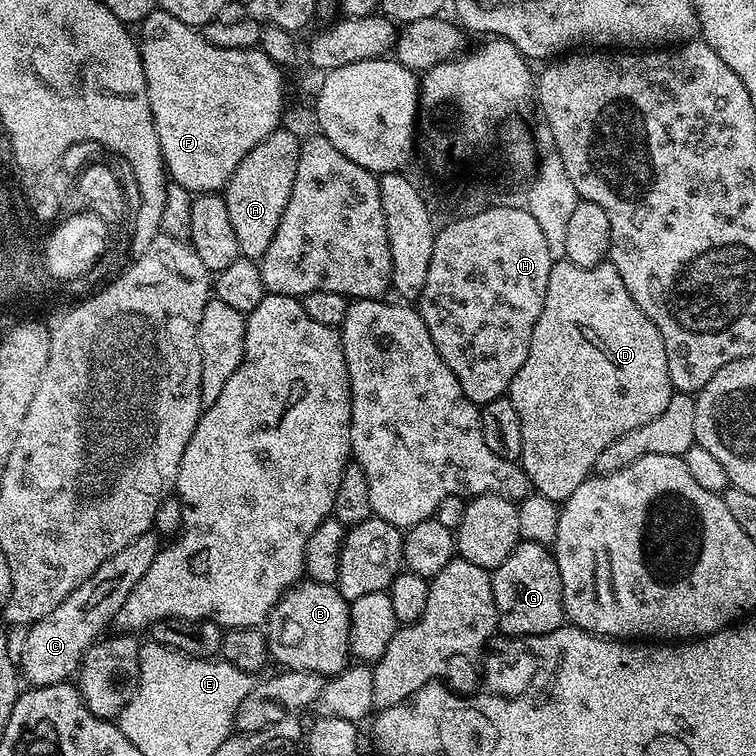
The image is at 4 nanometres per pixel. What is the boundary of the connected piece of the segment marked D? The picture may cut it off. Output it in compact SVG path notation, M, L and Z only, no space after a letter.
M557 260L550 270L550 282L546 282L546 302L542 306L542 314L538 314L538 322L534 322L534 334L530 338L530 350L526 354L526 362L514 374L512 385L508 387L506 393L509 400L514 402L514 410L518 410L518 422L522 422L522 450L518 461L526 475L528 475L529 485L539 495L550 498L557 502L563 502L582 486L582 482L593 475L598 454L614 442L614 438L622 438L629 430L634 430L637 426L643 426L645 422L651 422L658 418L662 410L666 410L666 402L670 402L674 389L670 382L670 370L666 362L666 346L662 342L662 334L658 334L658 326L646 318L646 314L630 298L630 290L626 290L626 282L622 282L622 274L611 262L595 264L592 268L586 266L574 266L574 262L569 260Z

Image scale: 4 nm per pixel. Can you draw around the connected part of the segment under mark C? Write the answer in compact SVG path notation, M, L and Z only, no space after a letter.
M155 531L143 532L137 540L130 542L130 546L106 558L106 562L102 562L102 566L98 566L98 570L94 570L94 574L86 578L82 586L62 598L62 602L58 602L58 606L54 606L50 614L30 625L25 631L28 633L24 636L20 652L18 648L18 668L31 687L63 684L77 675L89 648L101 639L105 631L103 628L115 621L118 610L122 610L122 602L130 598L130 590L138 586L142 574L146 574L150 562L154 562L161 547L161 537Z

